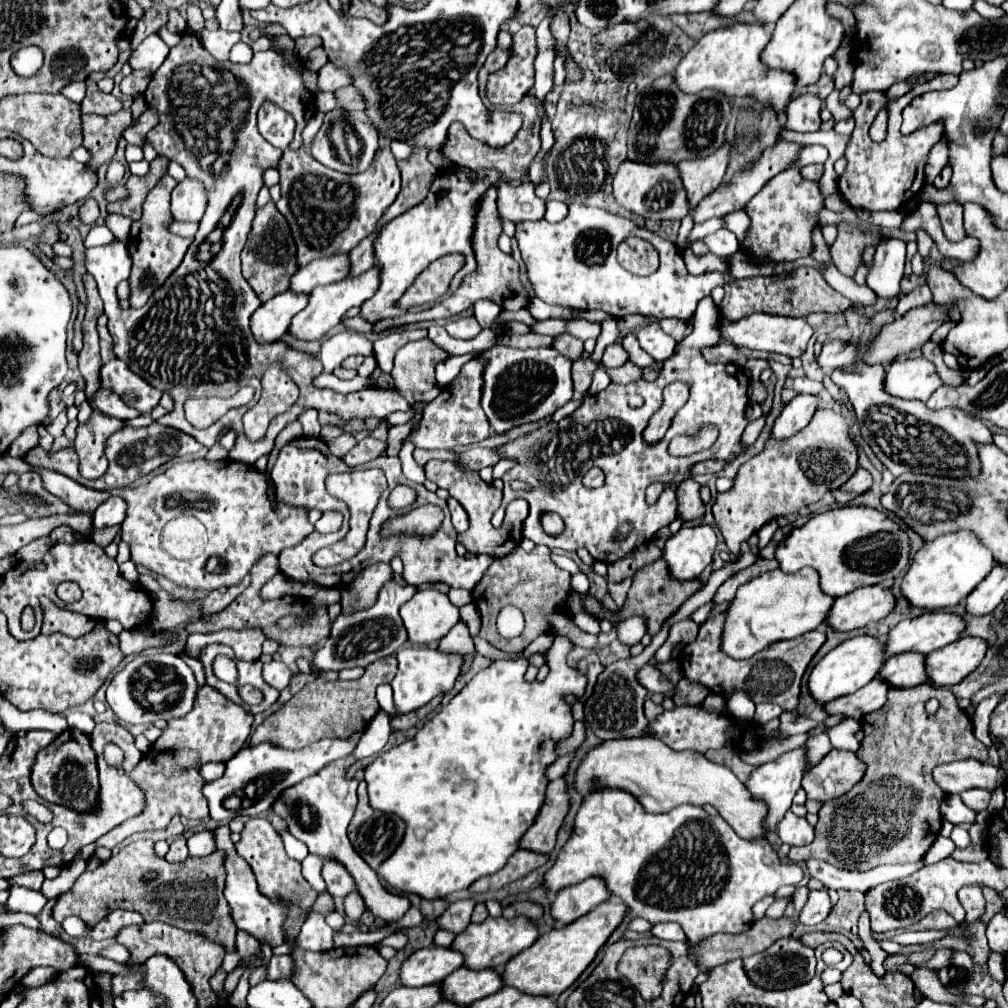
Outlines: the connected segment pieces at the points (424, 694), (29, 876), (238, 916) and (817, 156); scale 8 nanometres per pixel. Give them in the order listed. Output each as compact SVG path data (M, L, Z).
M429 647L403 649L403 651L397 653L397 661L399 661L399 671L397 671L395 679L391 681L395 713L397 715L417 711L419 707L427 705L435 695L447 693L453 687L457 675L461 673L461 665L463 665L461 655L441 653L441 651L429 649Z
M31 871L31 873L23 873L23 875L19 875L19 877L13 877L13 879L9 881L9 885L23 885L23 887L27 887L27 889L39 891L43 881L45 881L45 877L43 877L41 871Z
M228 825L218 827L214 830L214 839L217 850L225 852L225 869L226 880L224 896L231 907L231 919L235 923L235 927L239 931L245 931L249 935L253 935L257 941L263 941L267 945L281 945L287 937L287 931L285 931L285 921L287 921L287 905L283 901L273 901L273 899L267 899L263 893L259 893L257 881L255 881L255 875L251 871L249 864L240 857L235 849L234 843L231 838L231 830Z
M807 145L805 149L801 149L797 161L793 167L801 169L805 165L811 165L811 163L825 163L828 158L828 151L823 145Z

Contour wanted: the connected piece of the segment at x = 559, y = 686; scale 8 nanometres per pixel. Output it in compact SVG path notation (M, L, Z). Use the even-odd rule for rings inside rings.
M555 637L553 647L547 651L549 655L549 675L543 683L527 683L523 679L525 671L527 671L527 661L525 659L517 659L517 661L493 661L487 669L479 671L451 701L449 705L445 705L439 713L433 715L433 719L429 719L423 729L409 741L383 751L373 763L369 763L365 767L365 781L367 781L367 791L369 791L369 805L377 811L383 813L395 813L405 821L405 835L403 841L399 843L399 847L395 849L395 853L391 857L387 857L387 861L383 861L383 865L379 865L377 875L383 877L391 887L395 887L397 891L403 893L415 893L423 899L443 899L455 891L463 891L467 889L473 881L477 881L483 875L491 875L495 871L499 871L505 863L507 857L517 851L517 841L521 839L521 835L531 827L531 823L535 821L535 815L543 803L545 797L545 787L547 787L547 779L543 777L545 767L555 761L555 743L559 739L565 739L571 735L573 731L573 717L571 717L571 707L565 701L565 695L573 693L577 697L583 695L585 691L585 675L581 675L577 669L567 665L567 655L573 651L573 643L567 637Z

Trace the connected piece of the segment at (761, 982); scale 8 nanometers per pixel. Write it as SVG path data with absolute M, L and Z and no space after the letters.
M791 937L775 941L767 951L747 957L743 959L743 963L751 981L755 981L763 989L789 989L799 985L801 969L807 973L805 983L815 975L813 949L801 945L799 939L795 941Z

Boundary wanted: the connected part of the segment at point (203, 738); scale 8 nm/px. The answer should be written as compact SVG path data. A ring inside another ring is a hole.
M209 685L201 687L199 697L195 701L195 709L187 713L187 717L169 721L169 727L153 743L151 751L143 755L141 765L137 765L137 769L131 773L131 777L147 793L145 811L139 817L133 817L123 825L117 825L107 835L103 835L97 843L85 846L75 856L73 862L80 858L89 859L97 845L113 849L125 837L137 831L165 829L173 815L185 815L187 819L199 819L199 821L205 819L209 813L207 813L207 799L201 793L203 779L199 775L199 767L207 761L223 761L223 763L229 761L247 743L251 725L253 725L253 715L249 711L225 699L217 689Z

